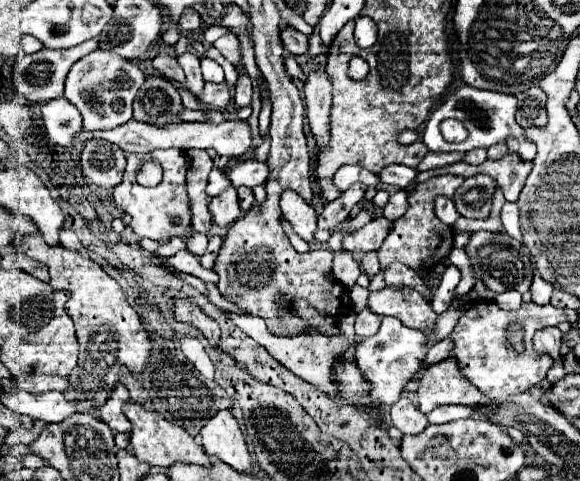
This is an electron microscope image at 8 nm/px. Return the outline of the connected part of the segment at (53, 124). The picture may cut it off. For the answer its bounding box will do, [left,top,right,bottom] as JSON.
[41,98,81,146]

